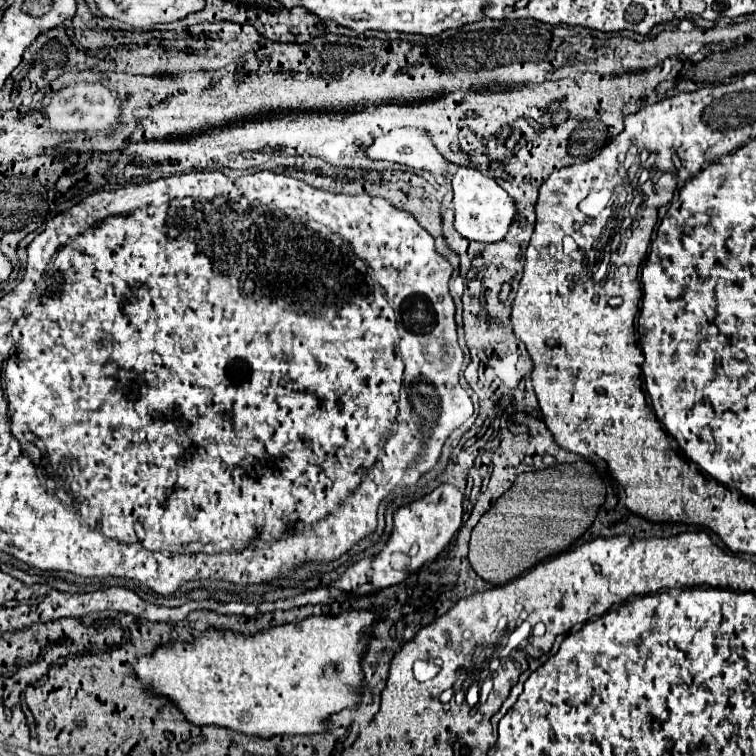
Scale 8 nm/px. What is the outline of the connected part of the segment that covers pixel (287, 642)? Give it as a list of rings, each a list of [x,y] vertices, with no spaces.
[[[349,611],[349,613],[341,613],[337,617],[307,617],[303,619],[301,627],[297,625],[281,625],[257,635],[239,635],[233,631],[227,633],[219,633],[217,629],[209,629],[205,631],[199,639],[195,639],[195,643],[177,643],[175,647],[159,647],[151,657],[141,657],[133,669],[139,675],[139,679],[147,685],[151,685],[157,693],[169,697],[171,701],[177,703],[177,707],[183,711],[183,715],[187,717],[187,721],[195,723],[195,725],[219,725],[219,727],[227,727],[233,731],[241,731],[247,735],[259,735],[259,737],[269,737],[269,735],[281,735],[281,733],[289,733],[289,735],[297,735],[297,733],[321,733],[325,731],[325,721],[329,719],[331,713],[337,713],[341,709],[347,707],[355,707],[359,703],[359,691],[363,689],[363,673],[359,667],[361,661],[361,653],[365,651],[367,643],[369,643],[369,635],[371,635],[371,623],[373,619],[377,619],[377,615],[369,613],[369,611]]]

